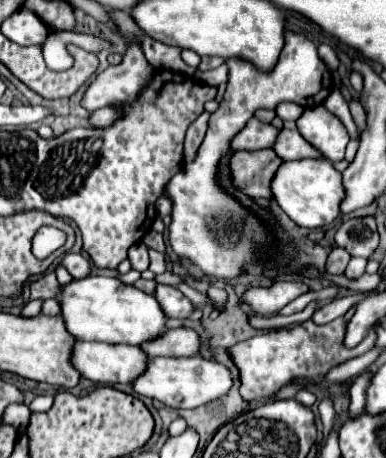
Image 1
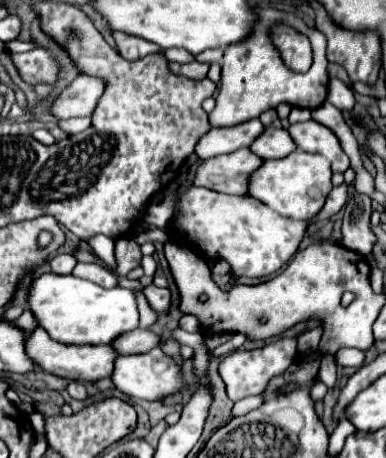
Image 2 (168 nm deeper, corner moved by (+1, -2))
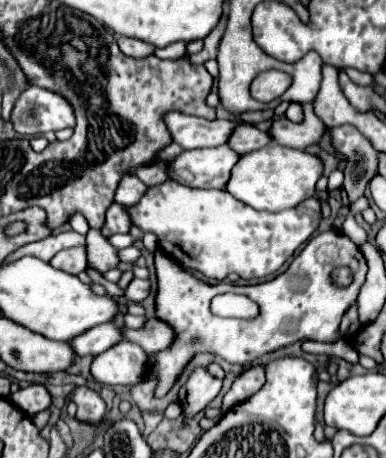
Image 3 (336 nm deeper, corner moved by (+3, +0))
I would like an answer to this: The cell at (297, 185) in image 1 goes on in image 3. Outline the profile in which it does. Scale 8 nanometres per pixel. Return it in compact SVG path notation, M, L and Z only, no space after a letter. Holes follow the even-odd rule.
M279 144L243 154L239 164L235 164L231 178L227 182L227 192L235 194L237 200L249 204L255 210L279 212L285 208L295 208L309 198L327 198L327 192L317 190L317 180L323 176L323 160L295 148L285 148Z

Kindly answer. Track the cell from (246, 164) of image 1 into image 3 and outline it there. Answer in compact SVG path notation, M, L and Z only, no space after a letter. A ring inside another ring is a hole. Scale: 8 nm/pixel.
M227 144L183 152L169 164L169 178L191 188L225 188L239 158Z

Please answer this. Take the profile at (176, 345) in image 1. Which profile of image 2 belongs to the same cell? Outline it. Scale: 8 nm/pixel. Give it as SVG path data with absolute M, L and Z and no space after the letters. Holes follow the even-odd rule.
M143 328L131 330L129 334L121 334L117 342L111 342L111 346L117 350L117 354L141 354L159 344L159 338Z

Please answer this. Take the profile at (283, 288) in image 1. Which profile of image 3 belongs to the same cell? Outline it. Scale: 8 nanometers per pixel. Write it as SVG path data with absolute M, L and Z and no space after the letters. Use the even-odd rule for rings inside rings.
M327 230L317 234L307 242L301 254L289 264L289 268L277 278L257 284L257 286L235 286L231 282L207 284L185 270L177 260L165 254L161 248L155 250L157 266L157 318L171 324L175 330L175 342L169 350L157 354L153 372L159 378L155 390L157 396L165 396L175 384L177 376L197 352L213 352L227 362L249 364L255 358L273 352L277 348L289 346L297 340L317 340L317 342L337 342L345 338L339 330L343 314L355 304L359 290L365 282L367 262L361 250L343 234ZM337 268L349 268L353 282L349 286L339 286L331 280L331 272ZM223 292L235 292L249 296L259 304L261 314L255 320L235 320L235 318L215 318L209 310L211 298Z

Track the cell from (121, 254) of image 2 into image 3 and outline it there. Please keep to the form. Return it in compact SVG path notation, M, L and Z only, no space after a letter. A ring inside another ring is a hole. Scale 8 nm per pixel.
M99 230L87 232L87 260L89 260L89 266L93 266L99 272L117 268L121 262L119 250Z

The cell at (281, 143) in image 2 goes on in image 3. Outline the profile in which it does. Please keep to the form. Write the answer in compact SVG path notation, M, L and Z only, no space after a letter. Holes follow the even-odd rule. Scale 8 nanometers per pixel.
M239 124L239 128L235 128L235 132L231 134L229 146L239 152L239 154L249 154L257 148L265 148L273 142L269 132L259 130L257 126L249 126L249 124Z

